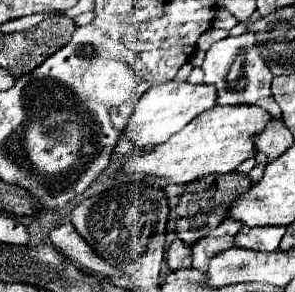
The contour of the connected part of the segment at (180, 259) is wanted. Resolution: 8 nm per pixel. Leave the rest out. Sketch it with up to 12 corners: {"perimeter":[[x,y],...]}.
{"perimeter":[[181,240],[167,248],[171,270],[191,266],[191,250]]}

